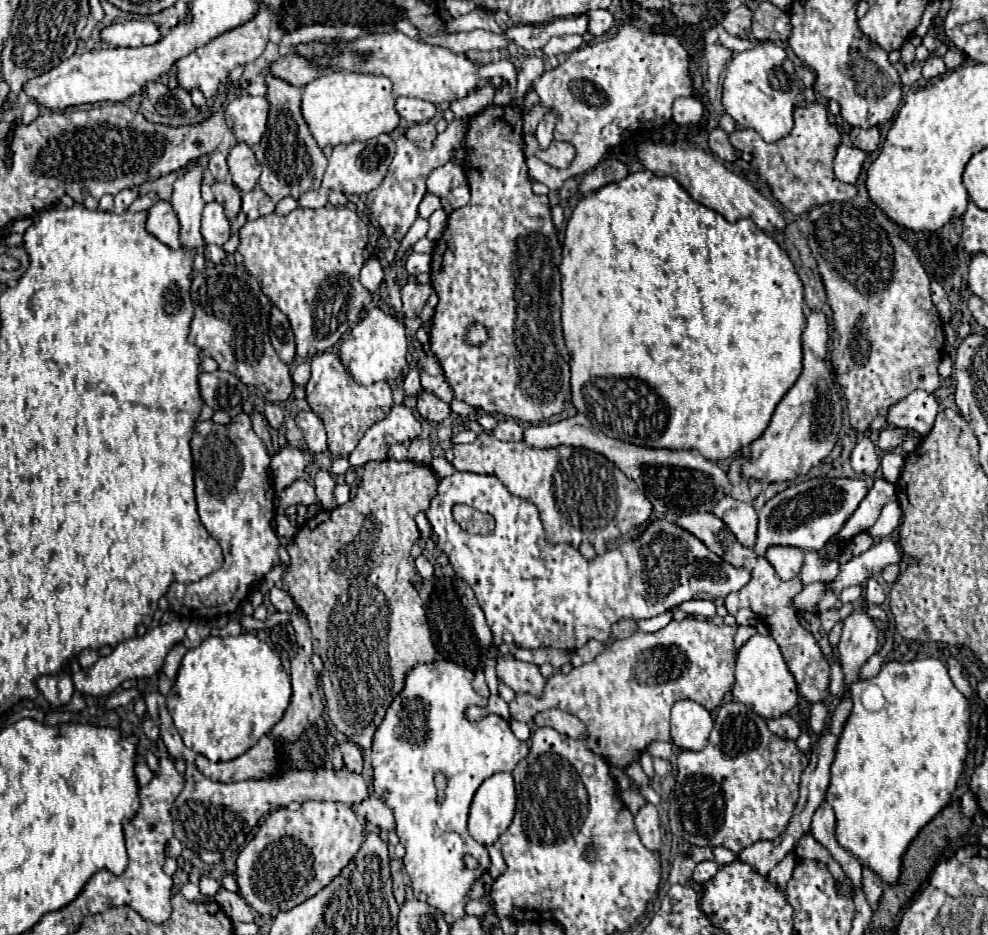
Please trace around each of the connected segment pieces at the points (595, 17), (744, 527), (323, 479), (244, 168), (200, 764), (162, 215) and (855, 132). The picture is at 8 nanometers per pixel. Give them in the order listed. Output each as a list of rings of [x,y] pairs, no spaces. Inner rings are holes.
[[[595,10],[595,12],[587,12],[591,16],[589,20],[589,32],[593,36],[601,36],[605,32],[609,32],[615,26],[615,18],[609,10]]]
[[[723,496],[719,504],[715,504],[713,514],[719,516],[729,530],[735,534],[735,538],[745,546],[753,548],[755,546],[755,536],[757,536],[757,512],[751,504],[739,502],[731,496]]]
[[[319,470],[319,472],[315,474],[315,490],[317,490],[317,498],[319,498],[321,504],[323,504],[323,510],[335,508],[333,488],[335,488],[335,480],[333,480],[331,472]]]
[[[235,144],[227,158],[231,182],[239,188],[239,192],[249,192],[257,186],[259,180],[259,162],[255,160],[253,150],[247,144]]]
[[[263,736],[253,748],[229,762],[209,762],[205,756],[195,758],[195,766],[201,774],[215,782],[235,782],[235,780],[261,780],[277,774],[277,766],[271,764],[271,738]]]
[[[159,200],[149,208],[145,228],[155,238],[159,238],[163,244],[167,244],[169,248],[177,250],[181,246],[181,242],[179,242],[179,220],[177,220],[169,202]]]
[[[853,128],[849,138],[853,146],[861,148],[863,152],[873,152],[879,146],[879,128]]]

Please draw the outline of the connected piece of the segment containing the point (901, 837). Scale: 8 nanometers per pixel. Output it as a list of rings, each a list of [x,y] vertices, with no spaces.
[[[937,658],[905,664],[897,660],[887,662],[875,678],[851,684],[851,694],[853,712],[837,742],[825,802],[835,810],[837,842],[883,882],[895,884],[901,876],[901,860],[907,846],[949,804],[963,772],[969,740],[969,702],[951,682],[947,666]]]

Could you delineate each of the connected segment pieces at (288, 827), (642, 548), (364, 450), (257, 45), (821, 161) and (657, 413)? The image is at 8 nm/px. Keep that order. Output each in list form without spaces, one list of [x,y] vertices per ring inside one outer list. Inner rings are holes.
[[[305,802],[297,812],[289,808],[271,812],[237,856],[239,892],[259,914],[291,910],[315,896],[351,862],[365,840],[363,828],[355,812],[337,802]]]
[[[455,472],[453,476],[439,480],[437,494],[431,498],[425,516],[431,524],[433,534],[437,534],[437,544],[447,554],[455,574],[473,588],[493,632],[493,644],[499,644],[501,638],[503,642],[515,640],[521,648],[555,646],[575,652],[583,648],[591,638],[607,640],[611,624],[615,624],[619,618],[643,620],[659,616],[685,600],[705,600],[705,596],[707,600],[725,598],[727,594],[741,590],[751,578],[747,568],[731,568],[731,564],[723,562],[719,556],[707,550],[701,540],[669,520],[653,520],[639,538],[607,550],[603,556],[587,562],[579,554],[579,550],[571,548],[569,544],[551,544],[545,538],[537,508],[531,502],[509,494],[509,490],[495,476],[487,474]],[[455,504],[467,504],[477,508],[479,512],[489,512],[491,516],[495,516],[495,532],[489,536],[465,532],[453,518]]]
[[[393,406],[393,410],[381,422],[375,422],[365,432],[349,456],[349,462],[351,466],[363,466],[371,460],[385,460],[391,444],[415,440],[419,436],[421,422],[415,418],[415,414],[407,414],[405,406]]]
[[[261,6],[261,10],[257,12],[257,16],[251,22],[217,36],[215,40],[211,40],[203,48],[197,48],[193,54],[181,58],[177,62],[177,82],[179,82],[179,86],[185,88],[187,92],[193,90],[193,88],[199,88],[205,98],[213,98],[217,94],[219,84],[223,80],[227,80],[229,72],[235,66],[253,62],[257,56],[263,54],[263,50],[269,42],[269,38],[267,38],[269,26],[271,26],[271,12],[265,6]]]
[[[821,102],[799,104],[795,108],[795,126],[789,136],[767,144],[759,134],[751,142],[751,166],[757,170],[773,196],[793,214],[805,214],[813,206],[827,202],[847,202],[857,194],[853,184],[843,184],[833,174],[833,158],[841,144],[841,134],[827,118],[827,108]]]
[[[649,170],[633,172],[627,178],[581,198],[567,222],[567,240],[563,240],[563,260],[559,270],[563,276],[563,336],[567,340],[567,350],[571,352],[571,402],[579,414],[585,414],[591,420],[595,430],[607,436],[645,448],[697,450],[707,460],[717,462],[733,456],[765,432],[775,406],[801,374],[801,334],[805,328],[803,284],[787,252],[749,218],[729,224],[715,210],[697,204],[671,176],[661,178]]]

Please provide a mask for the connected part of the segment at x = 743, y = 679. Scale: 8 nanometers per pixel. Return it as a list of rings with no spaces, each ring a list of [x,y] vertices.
[[[755,634],[737,650],[735,664],[735,684],[733,684],[733,700],[753,708],[763,718],[777,718],[787,714],[799,700],[797,684],[793,674],[789,672],[777,642],[771,636]]]

